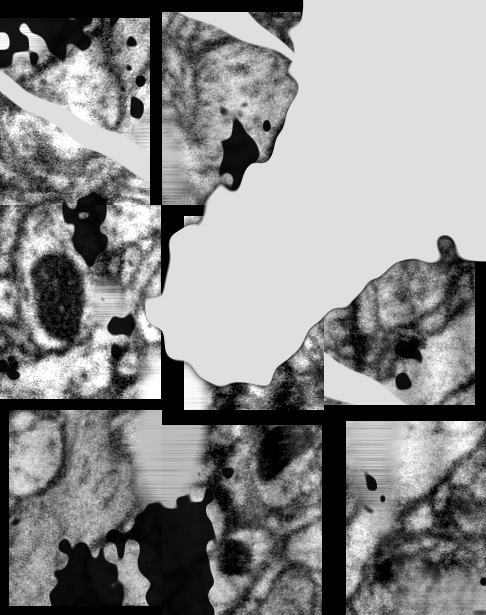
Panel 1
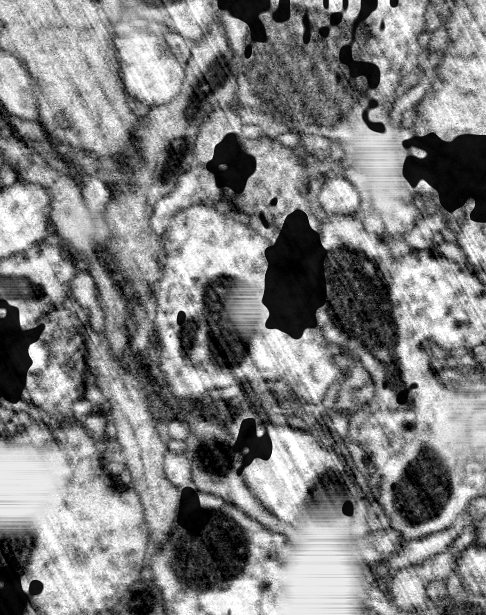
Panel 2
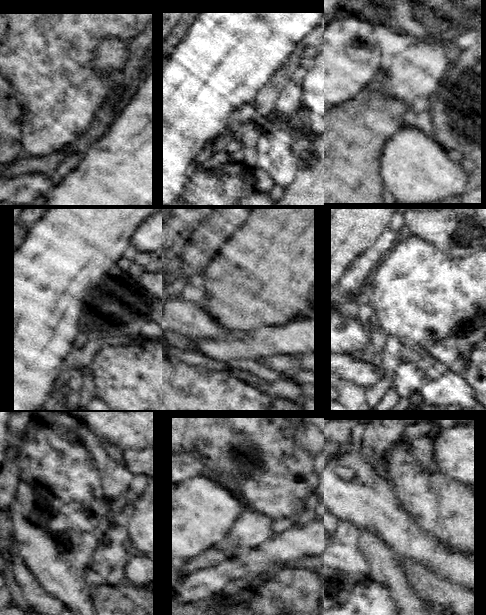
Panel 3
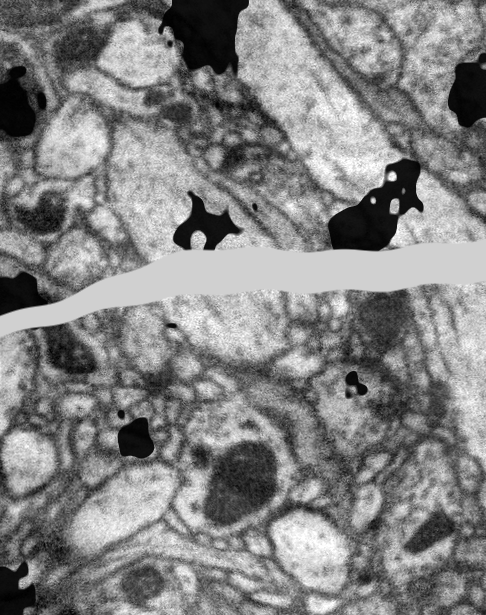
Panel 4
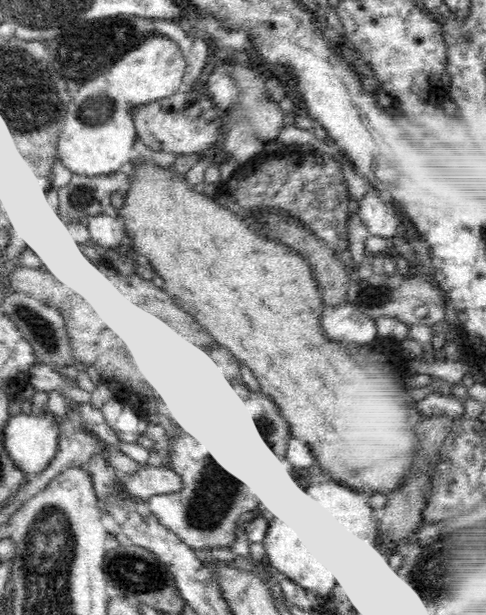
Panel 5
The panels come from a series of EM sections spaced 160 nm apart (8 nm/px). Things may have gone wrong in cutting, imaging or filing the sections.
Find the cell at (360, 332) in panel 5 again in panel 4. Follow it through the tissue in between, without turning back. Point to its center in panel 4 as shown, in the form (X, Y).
(301, 363)

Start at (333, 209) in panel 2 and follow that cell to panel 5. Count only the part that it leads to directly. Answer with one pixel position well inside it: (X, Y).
(378, 213)

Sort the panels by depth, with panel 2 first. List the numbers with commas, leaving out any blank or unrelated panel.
2, 1, 3, 4, 5

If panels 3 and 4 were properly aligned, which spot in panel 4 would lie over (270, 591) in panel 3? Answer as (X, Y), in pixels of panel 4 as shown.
(226, 600)

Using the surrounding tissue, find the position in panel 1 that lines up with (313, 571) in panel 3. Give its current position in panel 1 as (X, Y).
(296, 587)

